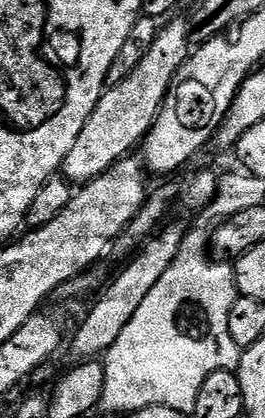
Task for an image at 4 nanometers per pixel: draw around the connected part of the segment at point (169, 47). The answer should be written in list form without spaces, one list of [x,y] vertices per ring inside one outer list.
[[[173,18],[159,29],[156,44],[148,48],[148,56],[140,60],[136,72],[132,72],[128,80],[120,80],[120,84],[102,91],[92,116],[88,116],[72,152],[68,152],[62,165],[61,173],[67,182],[85,184],[96,180],[111,170],[121,158],[127,157],[133,151],[130,149],[137,142],[139,145],[149,134],[162,105],[166,103],[174,77],[192,53],[191,23],[187,19],[185,22],[182,18]]]

